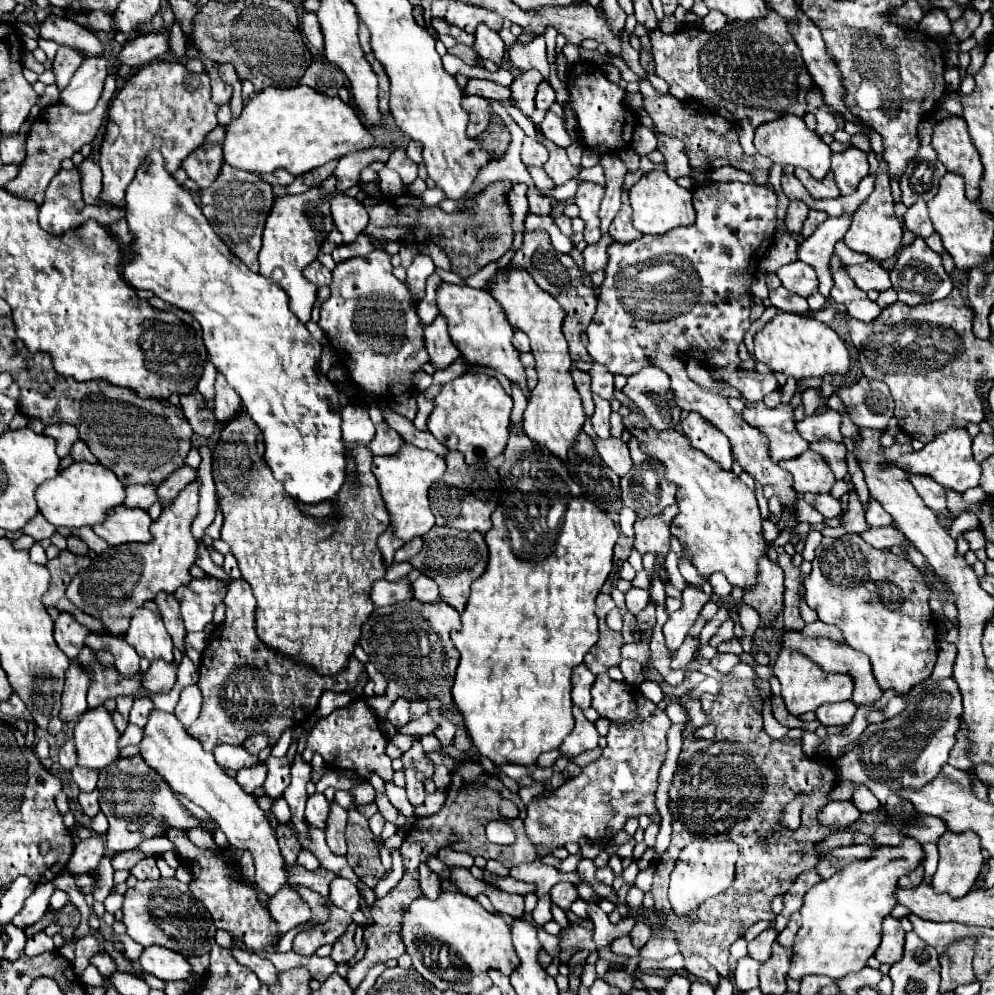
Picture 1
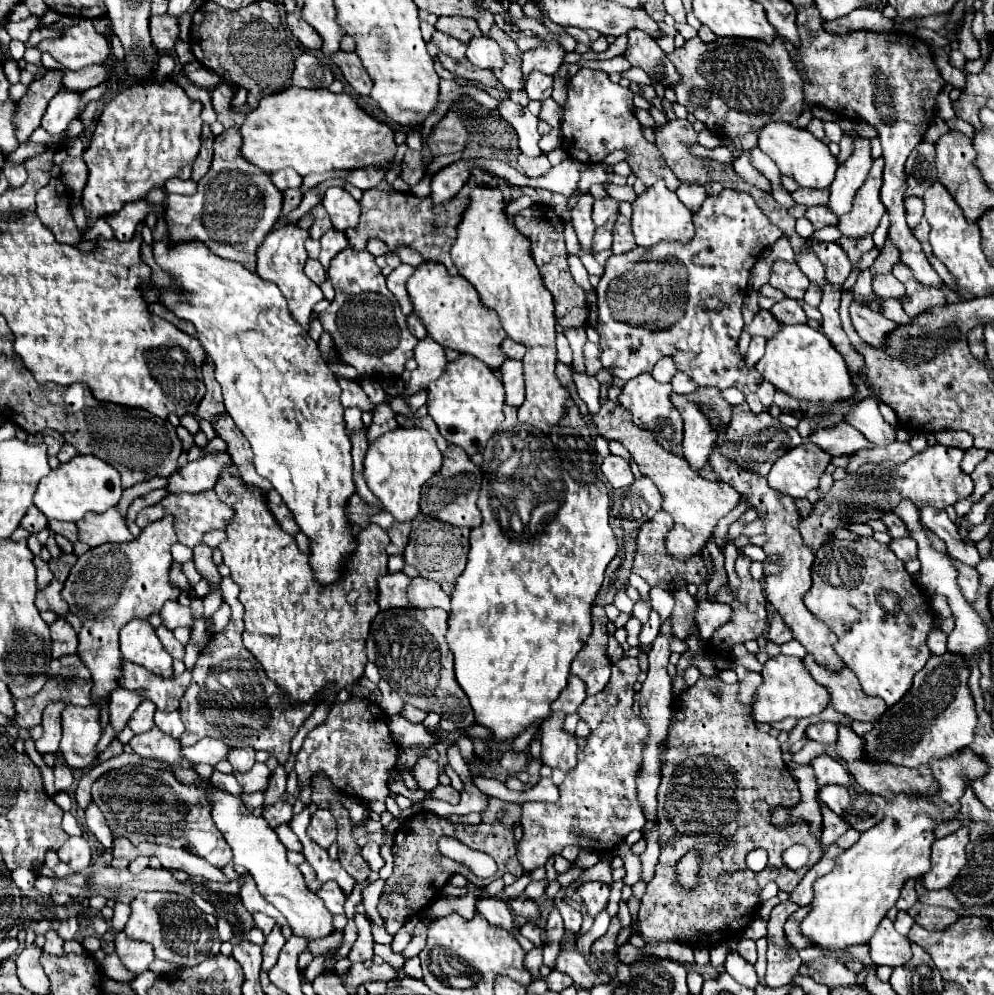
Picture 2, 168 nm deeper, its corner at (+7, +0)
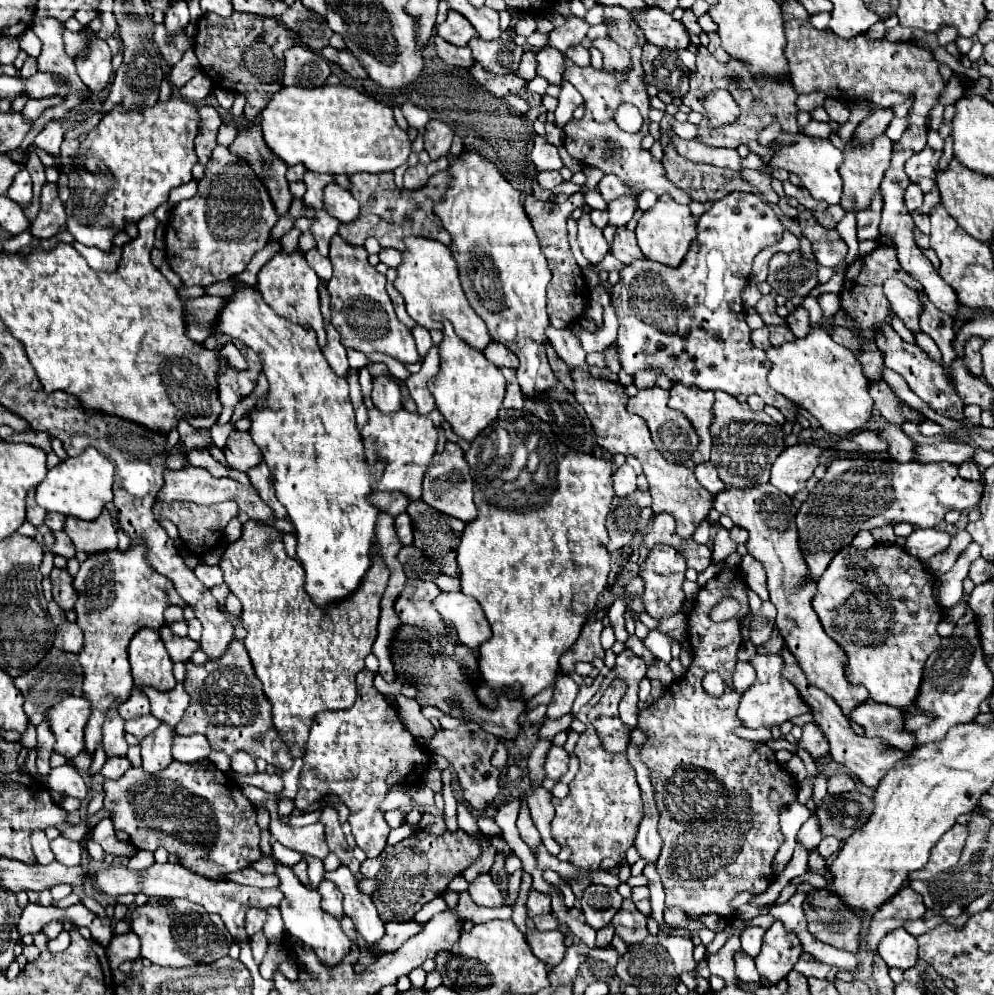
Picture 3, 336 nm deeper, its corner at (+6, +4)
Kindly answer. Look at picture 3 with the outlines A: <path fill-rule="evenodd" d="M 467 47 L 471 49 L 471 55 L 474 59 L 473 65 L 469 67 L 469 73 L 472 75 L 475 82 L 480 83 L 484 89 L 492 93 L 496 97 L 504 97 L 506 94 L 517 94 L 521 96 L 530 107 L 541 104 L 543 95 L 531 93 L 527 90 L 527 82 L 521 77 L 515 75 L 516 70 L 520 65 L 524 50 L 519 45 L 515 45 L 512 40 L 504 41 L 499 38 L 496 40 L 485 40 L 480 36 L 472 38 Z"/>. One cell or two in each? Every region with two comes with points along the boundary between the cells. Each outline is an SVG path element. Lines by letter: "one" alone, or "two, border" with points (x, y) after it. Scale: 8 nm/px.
A: two, border (474, 62), (476, 61), (487, 71), (494, 74), (505, 74), (507, 72), (514, 74)

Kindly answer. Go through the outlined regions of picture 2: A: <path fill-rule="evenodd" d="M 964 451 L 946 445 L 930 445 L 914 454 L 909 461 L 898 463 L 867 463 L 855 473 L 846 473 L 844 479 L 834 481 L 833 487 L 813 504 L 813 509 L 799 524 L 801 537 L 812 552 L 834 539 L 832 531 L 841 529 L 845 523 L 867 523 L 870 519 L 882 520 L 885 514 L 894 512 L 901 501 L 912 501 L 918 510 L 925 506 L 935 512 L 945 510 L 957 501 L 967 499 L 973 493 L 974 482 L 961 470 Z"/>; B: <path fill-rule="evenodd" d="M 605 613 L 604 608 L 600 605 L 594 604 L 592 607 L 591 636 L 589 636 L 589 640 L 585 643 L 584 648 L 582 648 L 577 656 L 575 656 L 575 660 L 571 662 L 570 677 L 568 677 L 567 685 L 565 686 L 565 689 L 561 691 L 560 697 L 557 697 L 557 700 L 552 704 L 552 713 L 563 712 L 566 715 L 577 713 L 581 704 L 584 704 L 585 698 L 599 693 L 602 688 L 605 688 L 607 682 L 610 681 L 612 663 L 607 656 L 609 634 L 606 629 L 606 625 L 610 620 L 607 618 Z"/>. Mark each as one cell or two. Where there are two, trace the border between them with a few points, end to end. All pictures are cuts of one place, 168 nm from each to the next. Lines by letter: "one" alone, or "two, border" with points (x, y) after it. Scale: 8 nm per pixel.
A: one
B: two, border (570, 675), (574, 674), (584, 682), (585, 692), (588, 695)

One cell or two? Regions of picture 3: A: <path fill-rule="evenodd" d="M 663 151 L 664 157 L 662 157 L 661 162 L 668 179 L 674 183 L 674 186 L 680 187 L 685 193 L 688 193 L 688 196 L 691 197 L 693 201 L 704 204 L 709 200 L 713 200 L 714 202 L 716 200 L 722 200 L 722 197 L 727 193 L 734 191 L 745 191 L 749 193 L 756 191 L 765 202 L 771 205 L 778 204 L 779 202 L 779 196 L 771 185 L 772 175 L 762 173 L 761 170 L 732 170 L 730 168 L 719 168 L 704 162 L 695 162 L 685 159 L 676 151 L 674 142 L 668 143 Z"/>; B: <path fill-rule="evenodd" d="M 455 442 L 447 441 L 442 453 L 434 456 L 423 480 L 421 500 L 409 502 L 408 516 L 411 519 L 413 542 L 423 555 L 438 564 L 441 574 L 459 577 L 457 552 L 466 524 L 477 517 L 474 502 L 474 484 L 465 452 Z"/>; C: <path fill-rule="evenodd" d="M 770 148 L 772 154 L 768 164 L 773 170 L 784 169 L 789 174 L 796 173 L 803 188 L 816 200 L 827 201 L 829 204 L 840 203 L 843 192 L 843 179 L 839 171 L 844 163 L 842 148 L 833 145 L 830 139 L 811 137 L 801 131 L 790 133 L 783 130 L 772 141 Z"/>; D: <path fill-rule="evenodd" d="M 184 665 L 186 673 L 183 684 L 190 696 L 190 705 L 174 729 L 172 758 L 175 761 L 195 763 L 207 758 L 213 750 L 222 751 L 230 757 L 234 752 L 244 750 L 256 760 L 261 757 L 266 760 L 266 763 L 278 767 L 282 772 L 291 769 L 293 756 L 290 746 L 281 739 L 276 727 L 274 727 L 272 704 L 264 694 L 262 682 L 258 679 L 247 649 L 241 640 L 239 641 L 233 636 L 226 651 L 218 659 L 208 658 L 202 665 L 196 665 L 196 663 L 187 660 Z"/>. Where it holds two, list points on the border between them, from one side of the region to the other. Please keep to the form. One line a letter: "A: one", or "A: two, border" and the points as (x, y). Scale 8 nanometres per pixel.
A: two, border (739, 170), (740, 175), (754, 190)
B: two, border (420, 500), (423, 500), (430, 507), (440, 512), (461, 520), (465, 524)
C: one
D: two, border (175, 734), (201, 733), (209, 741), (209, 745), (213, 749)

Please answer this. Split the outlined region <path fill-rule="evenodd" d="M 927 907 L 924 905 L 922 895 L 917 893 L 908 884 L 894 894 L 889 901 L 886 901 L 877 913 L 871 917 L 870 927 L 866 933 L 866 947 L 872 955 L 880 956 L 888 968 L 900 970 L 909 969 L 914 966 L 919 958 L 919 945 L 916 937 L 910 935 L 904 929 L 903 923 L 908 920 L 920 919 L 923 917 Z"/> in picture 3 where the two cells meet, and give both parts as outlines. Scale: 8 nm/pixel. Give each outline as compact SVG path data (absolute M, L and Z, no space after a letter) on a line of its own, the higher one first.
M908 884L886 901L877 913L871 917L870 927L866 933L866 947L872 955L877 956L877 947L883 934L902 927L908 920L923 917L927 907L924 905L922 895L917 893Z
M904 926L898 927L883 934L877 956L885 961L888 968L909 969L919 958L919 945L916 937L910 935Z

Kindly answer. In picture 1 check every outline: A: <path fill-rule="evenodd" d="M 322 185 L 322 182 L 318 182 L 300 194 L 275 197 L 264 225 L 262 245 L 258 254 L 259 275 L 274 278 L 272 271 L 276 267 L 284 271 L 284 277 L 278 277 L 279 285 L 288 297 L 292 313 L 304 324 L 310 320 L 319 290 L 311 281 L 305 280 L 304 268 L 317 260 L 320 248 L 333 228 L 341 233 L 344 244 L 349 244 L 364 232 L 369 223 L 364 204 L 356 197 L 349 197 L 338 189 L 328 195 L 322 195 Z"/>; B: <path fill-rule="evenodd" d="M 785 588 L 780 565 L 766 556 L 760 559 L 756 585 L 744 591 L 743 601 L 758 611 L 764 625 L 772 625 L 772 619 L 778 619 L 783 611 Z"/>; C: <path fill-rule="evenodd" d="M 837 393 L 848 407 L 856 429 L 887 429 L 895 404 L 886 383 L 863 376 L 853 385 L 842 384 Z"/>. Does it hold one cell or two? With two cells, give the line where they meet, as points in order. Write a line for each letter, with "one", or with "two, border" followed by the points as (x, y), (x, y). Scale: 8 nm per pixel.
A: two, border (342, 194), (337, 194), (330, 201), (330, 213), (335, 227)
B: one
C: one

